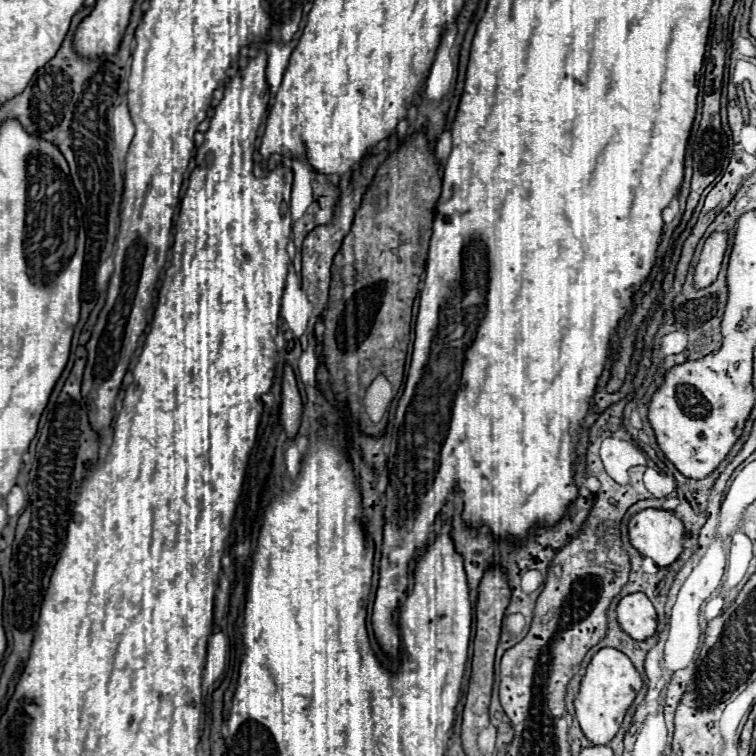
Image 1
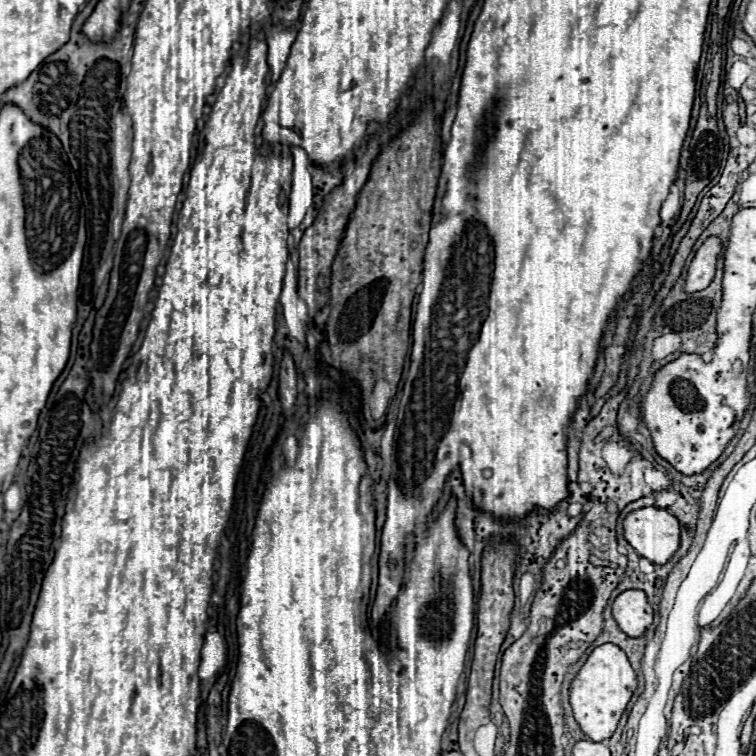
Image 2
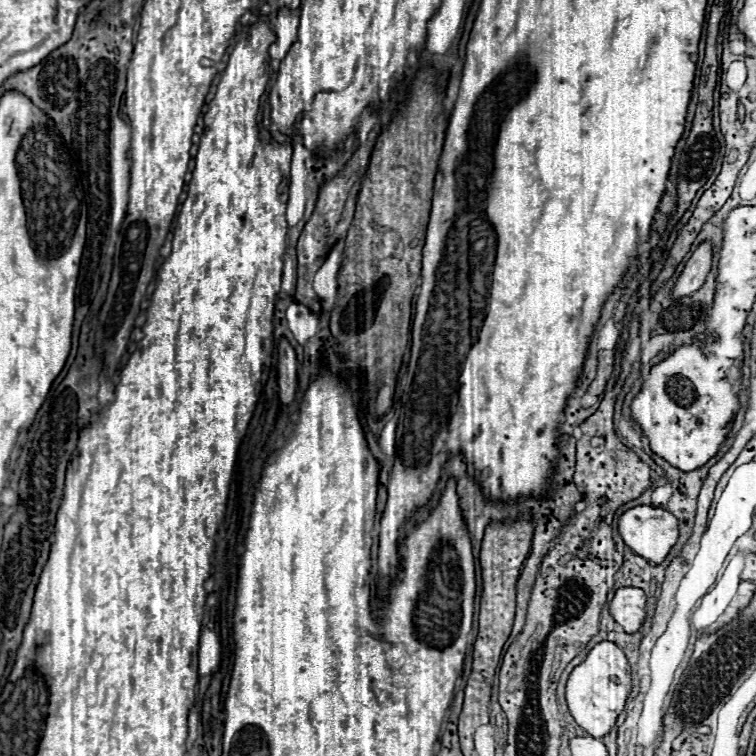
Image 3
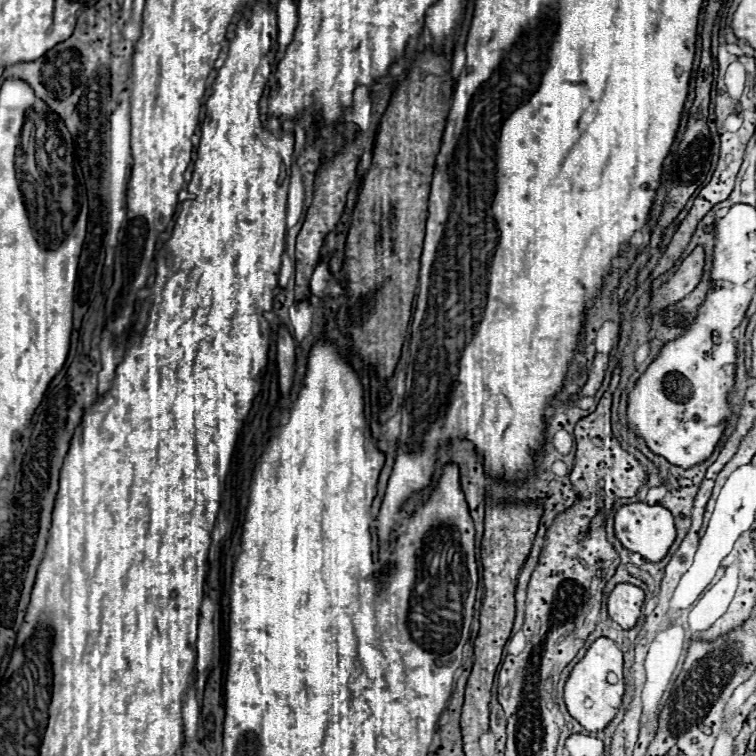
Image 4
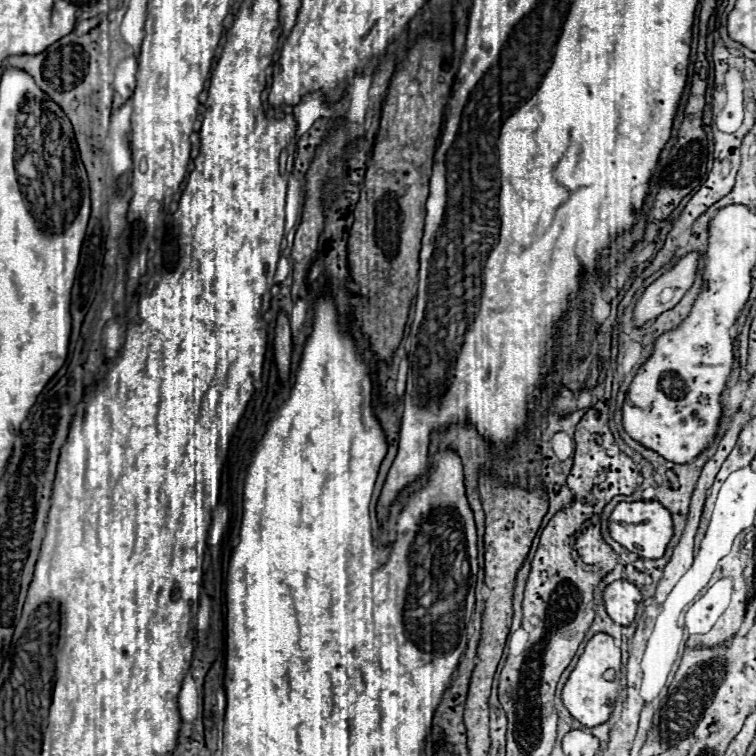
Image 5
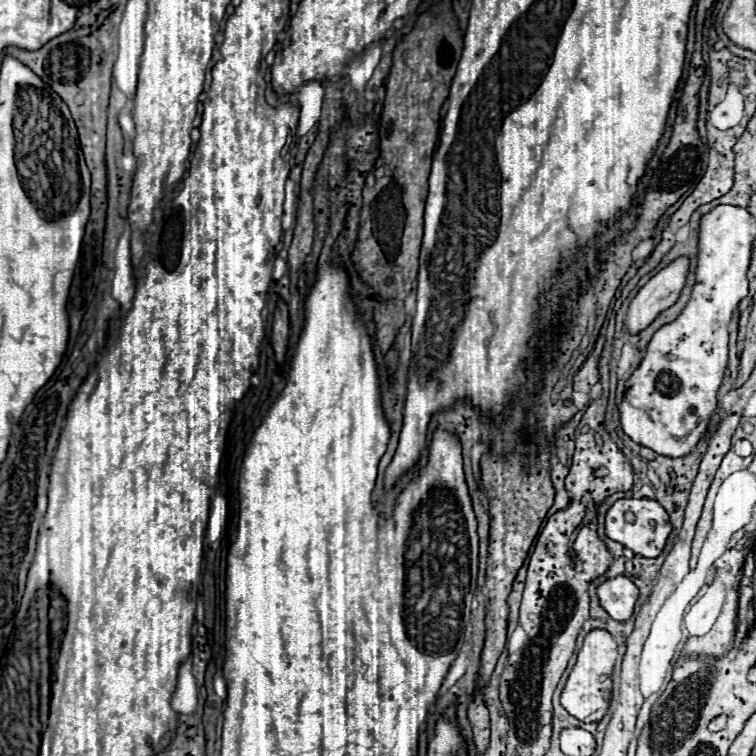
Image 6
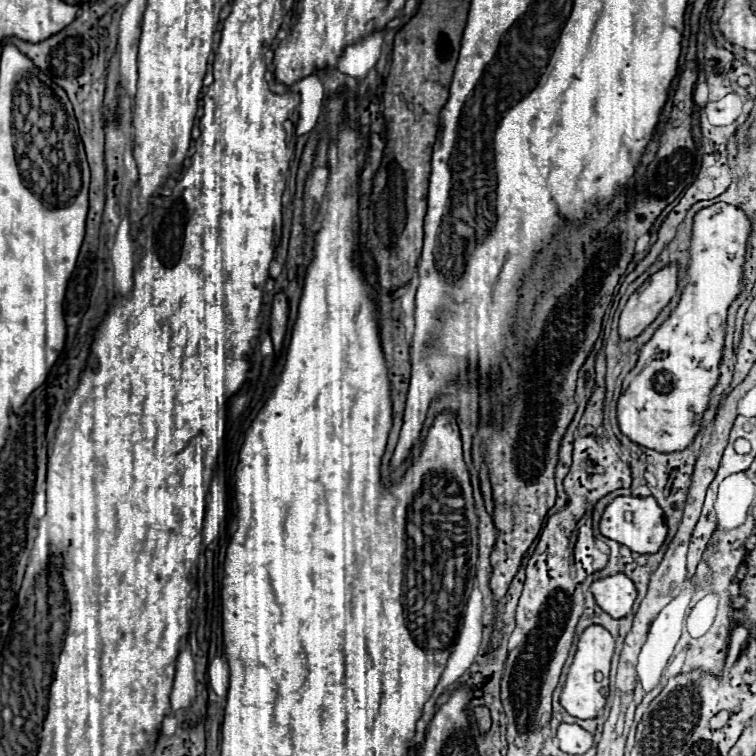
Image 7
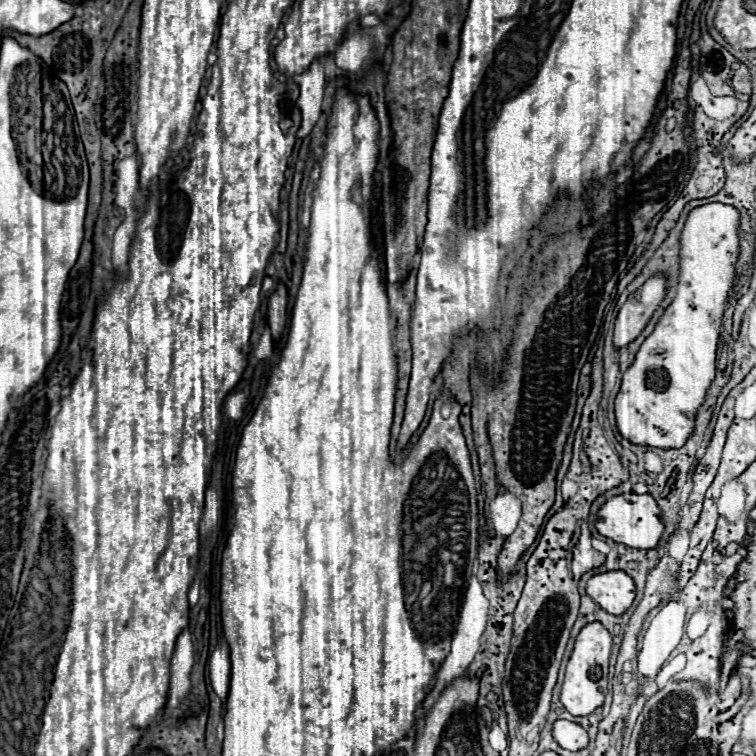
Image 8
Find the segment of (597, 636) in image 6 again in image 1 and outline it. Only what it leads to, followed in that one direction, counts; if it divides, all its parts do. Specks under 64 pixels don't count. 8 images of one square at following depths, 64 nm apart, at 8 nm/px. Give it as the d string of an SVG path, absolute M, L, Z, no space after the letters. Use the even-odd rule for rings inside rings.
M602 648L600 652L596 652L588 664L586 676L582 678L580 694L574 700L576 718L582 726L584 736L592 744L608 746L610 740L618 734L622 720L624 720L628 708L632 706L636 694L640 692L640 688L642 688L642 676L632 666L632 662L628 660L626 654L622 654L620 650L614 650L614 648Z

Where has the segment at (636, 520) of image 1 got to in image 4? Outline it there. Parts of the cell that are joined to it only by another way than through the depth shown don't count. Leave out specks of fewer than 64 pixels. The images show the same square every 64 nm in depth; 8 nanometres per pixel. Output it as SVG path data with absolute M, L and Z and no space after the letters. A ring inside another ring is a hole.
M638 502L638 504L622 506L614 518L614 532L616 532L616 538L624 544L624 548L640 554L648 562L660 562L668 554L668 548L672 546L672 542L676 540L674 516L660 504L648 506L644 502Z

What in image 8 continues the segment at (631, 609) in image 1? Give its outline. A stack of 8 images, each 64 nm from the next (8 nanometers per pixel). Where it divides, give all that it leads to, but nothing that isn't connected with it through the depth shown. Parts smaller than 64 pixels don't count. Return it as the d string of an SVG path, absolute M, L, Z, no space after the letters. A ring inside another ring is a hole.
M622 570L592 576L586 584L586 592L598 606L602 606L606 612L614 616L626 612L636 598L634 582Z

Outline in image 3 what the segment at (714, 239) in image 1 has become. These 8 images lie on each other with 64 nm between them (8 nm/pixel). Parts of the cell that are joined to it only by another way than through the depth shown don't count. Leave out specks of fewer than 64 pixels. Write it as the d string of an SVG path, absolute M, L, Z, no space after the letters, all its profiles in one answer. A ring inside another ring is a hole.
M706 240L696 248L696 252L686 262L682 274L678 276L672 296L674 298L688 296L690 292L696 292L698 288L702 288L702 284L710 274L710 268L712 268L712 242Z

